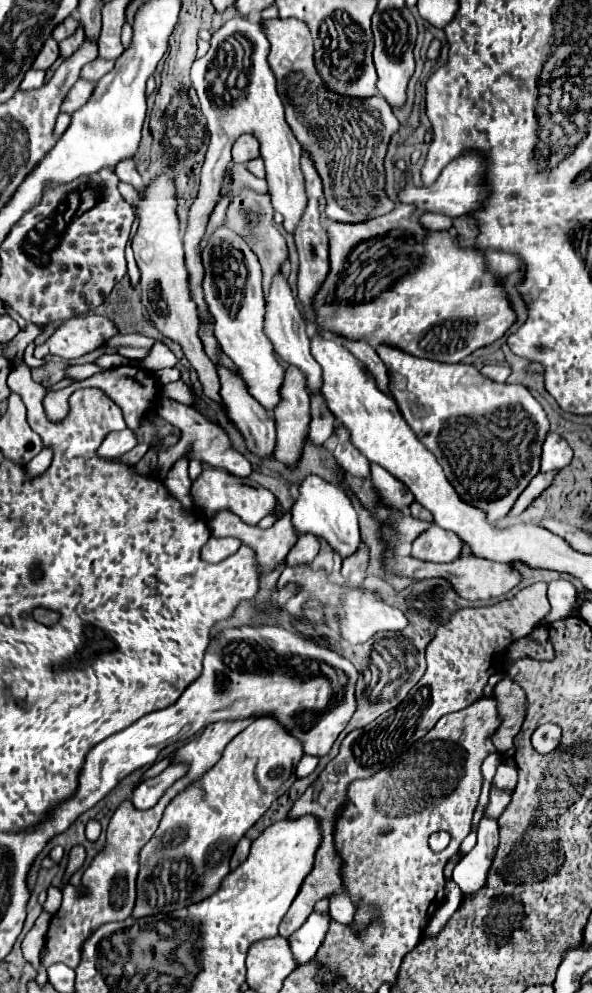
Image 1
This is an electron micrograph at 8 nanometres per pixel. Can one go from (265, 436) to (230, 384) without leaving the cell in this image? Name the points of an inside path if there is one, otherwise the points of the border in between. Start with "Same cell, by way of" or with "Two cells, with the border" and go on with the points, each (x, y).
Same cell, by way of (248, 413)

